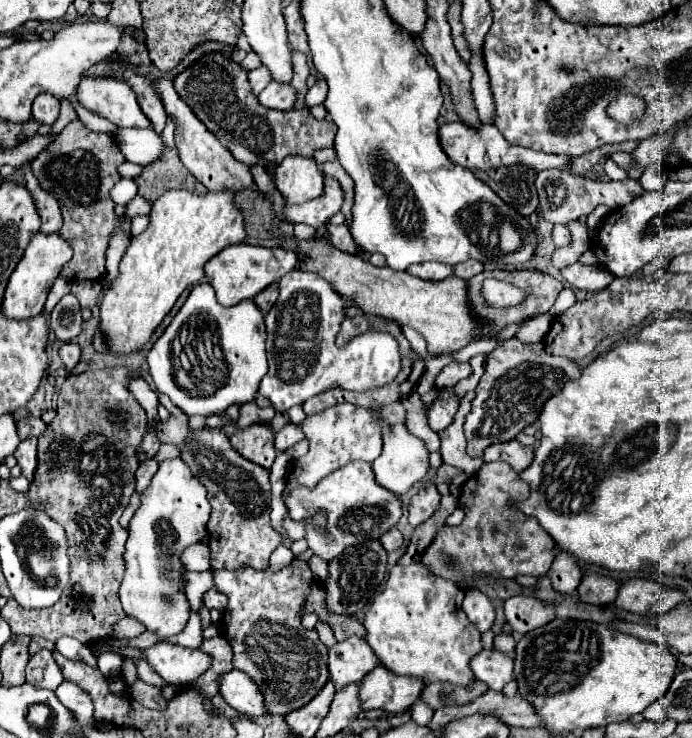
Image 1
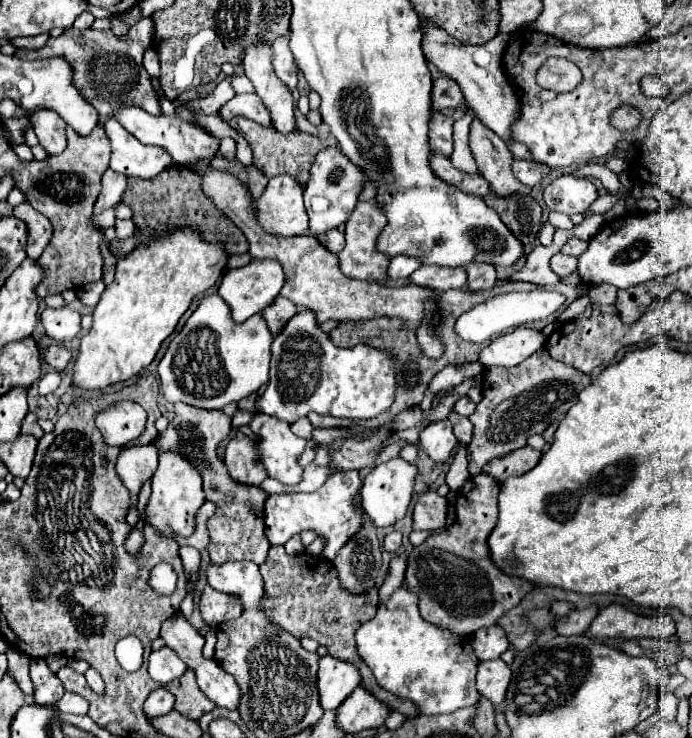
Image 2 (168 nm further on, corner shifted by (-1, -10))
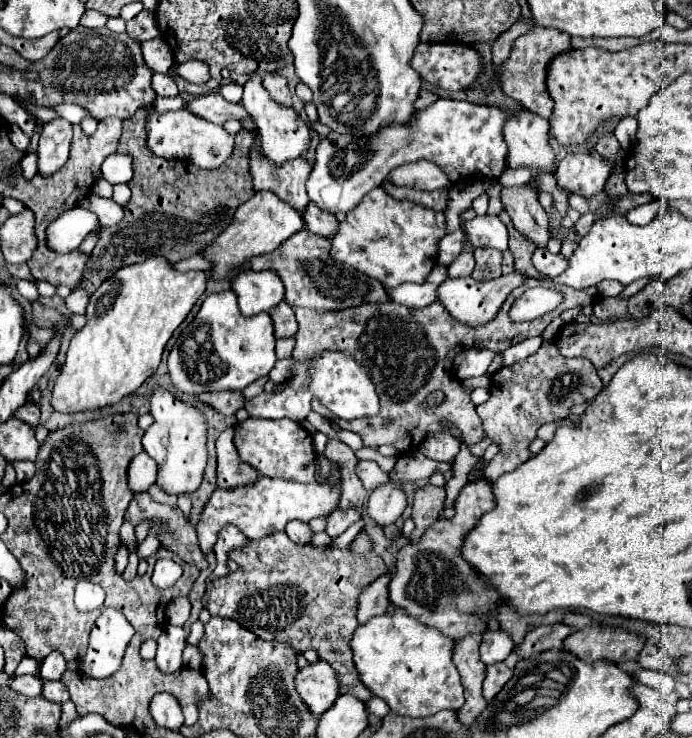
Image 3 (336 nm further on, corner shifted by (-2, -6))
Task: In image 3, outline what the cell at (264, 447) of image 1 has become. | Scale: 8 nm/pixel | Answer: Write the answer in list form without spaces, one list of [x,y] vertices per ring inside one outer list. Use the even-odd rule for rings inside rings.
[[[226,428],[216,440],[218,452],[218,486],[220,488],[238,488],[258,480],[258,470],[240,460],[234,446],[234,428]]]

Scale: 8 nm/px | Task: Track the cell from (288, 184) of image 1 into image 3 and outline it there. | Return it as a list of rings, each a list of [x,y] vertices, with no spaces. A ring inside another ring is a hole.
[[[270,190],[256,192],[248,202],[236,208],[232,224],[216,238],[216,242],[212,242],[206,250],[202,250],[202,254],[208,260],[212,260],[210,276],[224,278],[232,268],[240,266],[252,256],[276,250],[284,240],[288,240],[292,234],[300,230],[304,230],[304,218],[300,210],[294,210],[284,200],[276,198],[276,194],[272,194]]]

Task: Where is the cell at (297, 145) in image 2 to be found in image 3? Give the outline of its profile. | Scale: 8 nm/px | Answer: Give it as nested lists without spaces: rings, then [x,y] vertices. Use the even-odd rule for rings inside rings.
[[[256,138],[256,150],[250,154],[254,190],[272,190],[296,210],[304,210],[304,206],[310,202],[304,188],[310,170],[312,164],[306,158],[294,158],[292,162],[284,162],[284,166],[272,166],[268,158],[260,154],[260,140]]]

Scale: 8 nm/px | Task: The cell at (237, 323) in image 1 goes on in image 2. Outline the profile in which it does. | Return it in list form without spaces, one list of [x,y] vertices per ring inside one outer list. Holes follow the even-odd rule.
[[[219,294],[205,296],[197,310],[191,314],[183,330],[171,340],[163,360],[159,362],[159,376],[161,376],[161,390],[169,402],[187,402],[191,406],[203,406],[207,410],[217,410],[227,406],[229,402],[239,402],[241,398],[249,396],[251,392],[259,390],[263,384],[269,380],[269,360],[271,360],[271,342],[273,334],[267,328],[267,322],[263,320],[261,314],[251,316],[247,322],[237,324],[231,318],[231,308],[225,304],[225,300]],[[191,334],[211,334],[215,338],[215,354],[219,354],[219,362],[223,362],[223,370],[227,370],[227,390],[223,394],[215,394],[215,398],[195,398],[195,394],[187,394],[179,382],[175,382],[175,354],[179,354],[179,346],[191,338]]]

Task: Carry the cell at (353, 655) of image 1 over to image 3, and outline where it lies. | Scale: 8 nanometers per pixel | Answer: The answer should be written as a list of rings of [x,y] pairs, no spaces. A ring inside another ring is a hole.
[[[322,660],[302,668],[296,676],[296,690],[316,716],[324,714],[336,702],[338,688],[340,682],[336,682],[336,672]]]

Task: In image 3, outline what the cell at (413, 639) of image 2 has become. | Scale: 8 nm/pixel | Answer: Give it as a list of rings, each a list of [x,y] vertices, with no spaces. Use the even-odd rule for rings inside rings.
[[[392,606],[386,618],[370,618],[364,626],[360,624],[350,646],[360,680],[378,698],[386,700],[394,714],[426,718],[444,708],[458,710],[464,706],[460,674],[452,662],[454,640],[444,638],[444,634],[438,634],[430,626],[420,626],[404,610]]]

